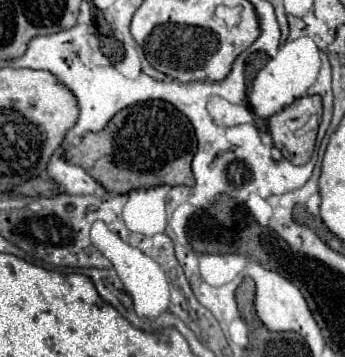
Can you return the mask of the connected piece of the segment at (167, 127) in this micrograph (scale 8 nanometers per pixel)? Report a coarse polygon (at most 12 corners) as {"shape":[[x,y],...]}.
{"shape":[[164,101],[70,147],[106,191],[194,185],[196,137]]}

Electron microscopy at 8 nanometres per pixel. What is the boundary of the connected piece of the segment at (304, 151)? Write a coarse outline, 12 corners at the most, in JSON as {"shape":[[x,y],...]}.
{"shape":[[306,95],[268,121],[274,147],[294,165],[312,157],[316,129],[300,137],[322,99]]}

